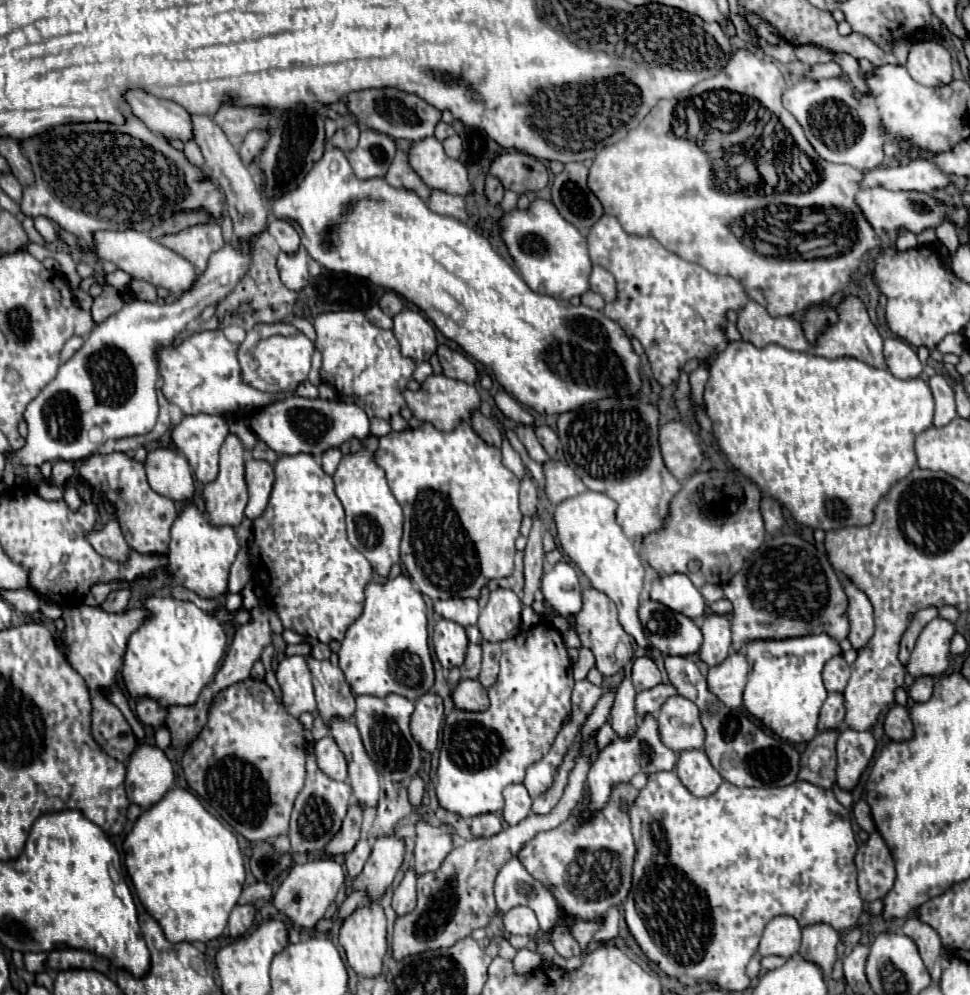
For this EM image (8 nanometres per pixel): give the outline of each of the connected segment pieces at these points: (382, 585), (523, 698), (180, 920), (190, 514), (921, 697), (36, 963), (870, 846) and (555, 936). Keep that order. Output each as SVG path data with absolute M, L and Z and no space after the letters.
M406 574L386 582L370 582L362 616L348 628L338 650L340 668L356 696L398 694L416 700L434 684L428 648L428 618L422 594Z
M538 624L528 632L520 632L514 638L502 642L500 674L494 686L490 686L490 708L484 712L464 712L454 708L446 716L442 730L442 748L438 764L436 796L442 808L454 812L462 818L502 812L504 798L502 790L506 784L522 782L526 768L546 756L556 734L560 732L562 720L570 714L570 694L572 694L572 662L566 654L566 644L562 634L550 624Z
M172 788L166 796L138 816L134 828L124 840L124 864L134 890L150 916L158 920L170 942L208 942L218 938L226 924L232 908L238 902L242 884L246 878L244 858L236 836L220 824L200 798L184 788Z
M186 504L172 524L168 570L174 574L178 584L196 592L200 598L220 598L228 594L228 570L236 558L236 552L238 540L234 528L212 526L196 506Z
M920 676L914 680L914 684L910 686L910 698L914 702L928 702L932 696L932 686L934 686L934 678L932 676Z
M26 952L24 954L24 964L28 972L44 972L44 962L46 962L46 954L44 952Z
M878 832L870 834L870 838L858 846L854 862L858 868L858 886L862 900L874 902L878 898L884 898L894 884L896 872L892 854Z
M554 926L552 928L552 940L554 940L554 948L558 950L558 954L562 954L564 958L570 958L574 956L574 946L576 946L576 940L570 932L570 926Z

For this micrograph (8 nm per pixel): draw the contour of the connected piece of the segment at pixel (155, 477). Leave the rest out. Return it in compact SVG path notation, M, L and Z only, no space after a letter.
M168 448L148 452L146 474L154 492L174 502L190 502L194 496L194 478L188 460Z

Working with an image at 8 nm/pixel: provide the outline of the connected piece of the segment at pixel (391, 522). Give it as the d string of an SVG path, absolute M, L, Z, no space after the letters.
M370 436L364 440L364 450L358 454L348 454L340 460L338 470L334 474L336 496L340 498L346 510L346 530L348 542L364 554L364 558L372 564L374 572L380 580L386 580L390 568L400 562L400 538L402 538L402 506L392 496L386 474L374 462L374 452L378 446L378 438Z

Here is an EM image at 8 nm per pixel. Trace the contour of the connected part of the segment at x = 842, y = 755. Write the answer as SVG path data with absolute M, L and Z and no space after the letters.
M844 728L840 732L836 752L838 752L838 770L836 782L844 790L852 790L858 784L860 774L872 760L876 750L876 740L870 730L858 732L852 728Z

